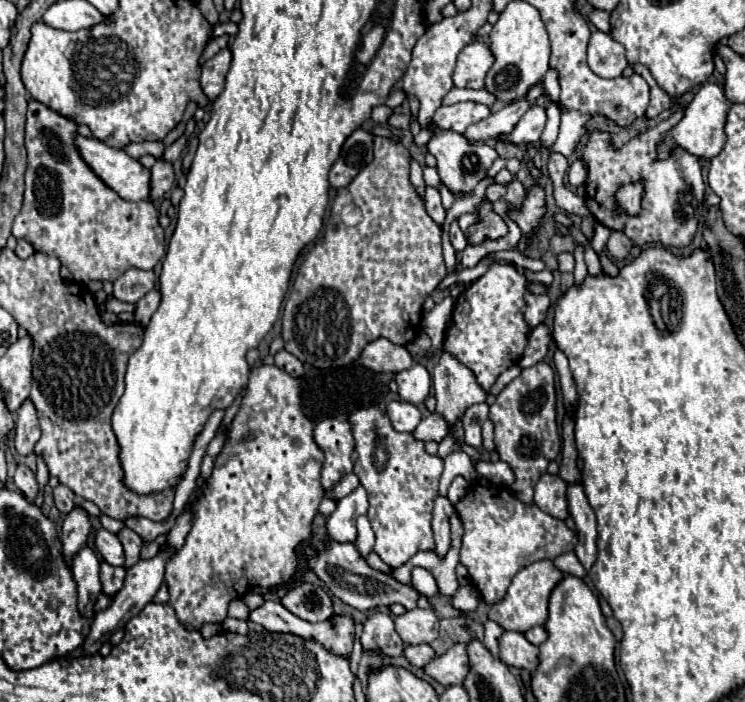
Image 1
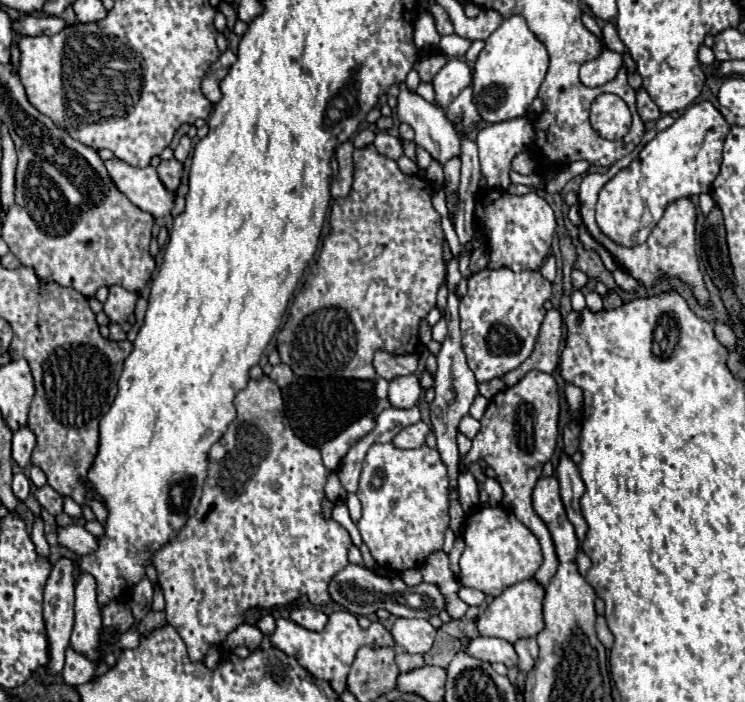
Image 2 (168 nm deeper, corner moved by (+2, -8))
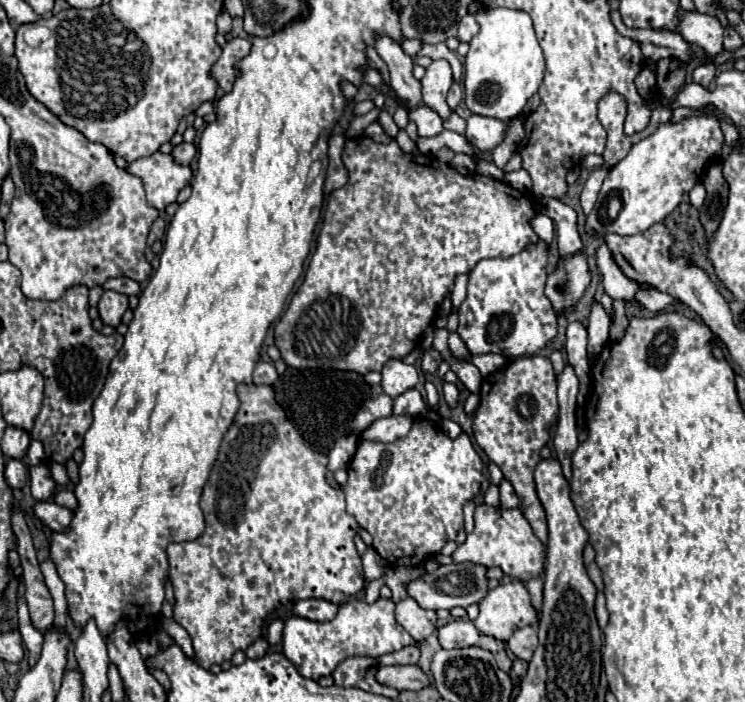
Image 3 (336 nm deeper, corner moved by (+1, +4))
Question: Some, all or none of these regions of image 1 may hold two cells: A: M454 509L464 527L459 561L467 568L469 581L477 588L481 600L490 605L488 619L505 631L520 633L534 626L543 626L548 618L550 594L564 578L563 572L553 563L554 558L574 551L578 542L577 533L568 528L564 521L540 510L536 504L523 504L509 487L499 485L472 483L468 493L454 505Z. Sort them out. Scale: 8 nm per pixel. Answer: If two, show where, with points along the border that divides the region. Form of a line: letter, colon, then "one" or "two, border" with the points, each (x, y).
A: two, border (552, 561), (547, 558), (539, 559), (522, 567), (511, 578), (504, 595), (490, 605)

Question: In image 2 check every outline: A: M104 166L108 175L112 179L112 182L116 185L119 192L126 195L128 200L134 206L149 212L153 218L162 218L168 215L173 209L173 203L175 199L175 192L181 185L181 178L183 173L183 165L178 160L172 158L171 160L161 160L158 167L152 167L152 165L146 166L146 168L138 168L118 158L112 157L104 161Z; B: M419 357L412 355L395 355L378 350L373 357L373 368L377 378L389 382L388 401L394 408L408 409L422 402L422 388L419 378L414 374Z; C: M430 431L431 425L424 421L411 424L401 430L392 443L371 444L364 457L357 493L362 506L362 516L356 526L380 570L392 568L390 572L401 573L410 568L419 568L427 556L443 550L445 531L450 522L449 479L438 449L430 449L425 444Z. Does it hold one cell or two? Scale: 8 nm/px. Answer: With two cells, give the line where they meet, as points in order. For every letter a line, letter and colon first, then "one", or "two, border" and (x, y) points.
A: two, border (156, 167), (155, 170), (161, 183), (168, 191), (174, 194)
B: two, border (413, 374), (398, 375), (389, 383)
C: two, border (424, 442), (421, 446), (412, 448), (398, 447), (390, 443)

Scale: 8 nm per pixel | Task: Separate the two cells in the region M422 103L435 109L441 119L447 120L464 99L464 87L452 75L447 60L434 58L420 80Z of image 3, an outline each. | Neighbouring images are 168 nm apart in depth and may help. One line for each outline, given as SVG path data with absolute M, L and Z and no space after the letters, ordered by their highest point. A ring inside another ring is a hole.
M434 58L420 80L422 103L435 109L443 121L447 120L453 111L446 102L453 79L449 62L442 58Z
M453 79L452 84L448 90L447 94L447 105L449 105L452 110L459 105L464 99L464 87L462 83L457 82L457 79Z

